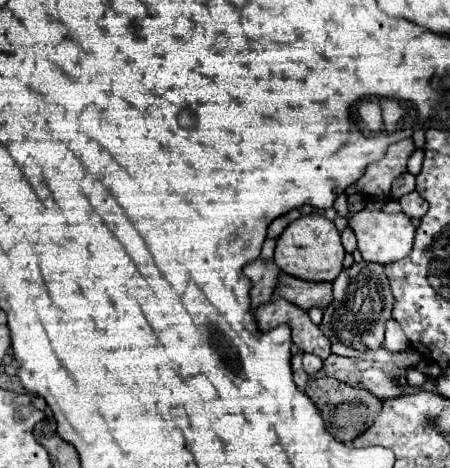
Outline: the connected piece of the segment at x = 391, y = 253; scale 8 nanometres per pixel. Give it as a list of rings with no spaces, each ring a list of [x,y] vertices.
[[[361,210],[357,214],[353,214],[347,224],[351,226],[357,244],[359,244],[359,252],[363,256],[365,262],[379,262],[379,264],[389,264],[395,260],[405,258],[411,248],[413,248],[413,238],[415,238],[415,226],[413,222],[401,212],[401,214],[387,214],[383,210]]]

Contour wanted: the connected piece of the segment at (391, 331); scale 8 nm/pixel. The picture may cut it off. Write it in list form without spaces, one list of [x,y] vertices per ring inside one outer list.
[[[393,318],[387,320],[387,324],[385,324],[385,342],[383,344],[389,352],[407,350],[407,336],[405,336],[403,328],[399,326],[399,322],[393,320]]]

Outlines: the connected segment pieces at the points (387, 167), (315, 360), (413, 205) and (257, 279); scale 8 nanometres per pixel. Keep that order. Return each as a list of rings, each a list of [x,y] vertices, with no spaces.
[[[411,138],[389,146],[387,154],[379,162],[369,164],[367,172],[357,182],[361,194],[365,194],[365,196],[389,196],[393,180],[399,178],[399,174],[407,172],[407,160],[413,154],[413,150],[415,150],[415,144]]]
[[[303,354],[303,370],[305,370],[311,378],[317,376],[317,372],[321,370],[321,366],[323,366],[323,360],[321,360],[319,356],[315,356],[315,354]]]
[[[417,192],[405,194],[405,196],[399,200],[399,204],[401,204],[403,212],[405,212],[407,216],[411,216],[411,218],[423,218],[423,214],[425,214],[427,208],[429,208],[429,204],[427,204]]]
[[[255,260],[245,268],[245,276],[251,280],[251,308],[259,308],[259,304],[267,304],[273,298],[273,290],[277,286],[279,268],[275,262]]]

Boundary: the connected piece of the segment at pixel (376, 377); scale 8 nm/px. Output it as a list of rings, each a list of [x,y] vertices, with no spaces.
[[[371,368],[371,370],[365,370],[363,372],[363,386],[375,394],[379,400],[387,400],[387,398],[395,398],[395,396],[403,396],[405,392],[401,390],[399,382],[391,376],[391,374],[385,374],[383,370],[377,370],[377,368]]]

